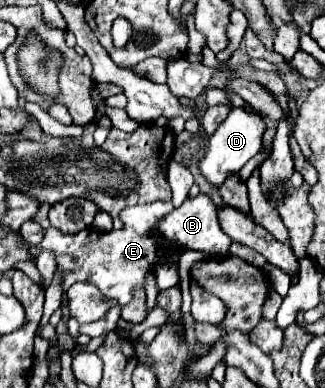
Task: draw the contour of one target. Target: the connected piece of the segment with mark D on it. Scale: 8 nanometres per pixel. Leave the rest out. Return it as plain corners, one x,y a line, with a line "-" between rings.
233,107
229,111
227,119
209,137
209,151
201,161
201,173
209,179
209,183
219,187
223,183
223,177
227,177
231,173
239,173
239,169
251,157
255,157
259,153
265,129
267,129
267,125
265,125
265,121
263,121
263,117
259,113
247,111
245,107

